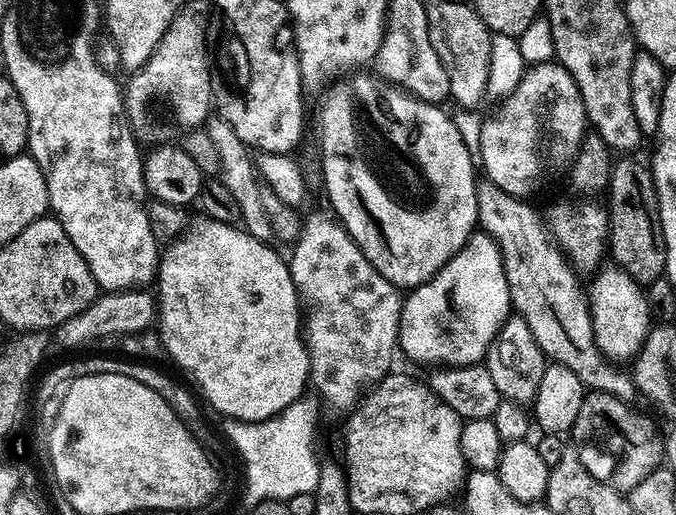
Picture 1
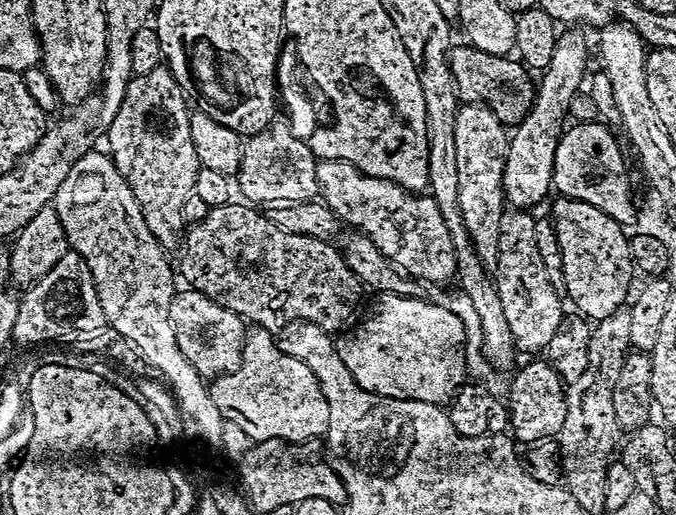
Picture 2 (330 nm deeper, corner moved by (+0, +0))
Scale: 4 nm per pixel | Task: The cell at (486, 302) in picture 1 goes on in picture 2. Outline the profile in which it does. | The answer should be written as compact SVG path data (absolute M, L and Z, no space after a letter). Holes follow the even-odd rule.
M564 30L557 35L550 66L543 69L541 76L544 77L535 85L532 109L511 133L508 154L504 157L504 198L513 209L532 210L535 204L549 199L554 154L566 128L564 119L569 119L572 100L581 91L580 83L583 80L585 83L589 71L588 44L576 32L579 31Z

